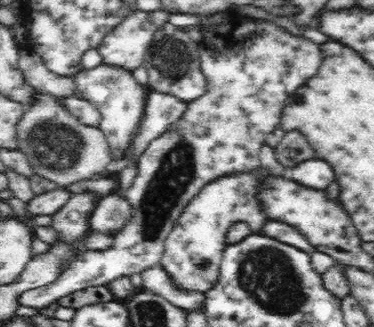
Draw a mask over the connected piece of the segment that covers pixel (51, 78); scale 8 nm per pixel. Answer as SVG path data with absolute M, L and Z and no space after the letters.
M18 50L20 54L20 67L27 75L27 81L37 89L42 96L68 97L75 94L77 85L74 75L58 75L47 70L40 58L28 50Z

